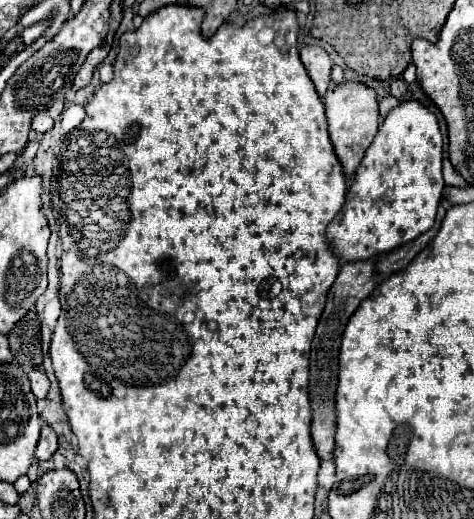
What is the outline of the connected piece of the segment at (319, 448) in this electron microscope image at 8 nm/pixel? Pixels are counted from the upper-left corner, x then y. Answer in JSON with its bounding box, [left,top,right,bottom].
[310,262,378,460]

